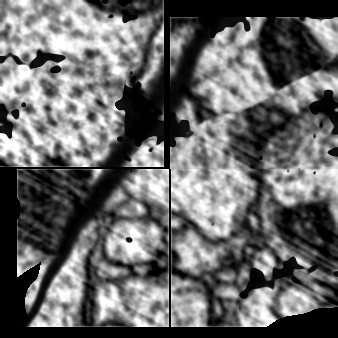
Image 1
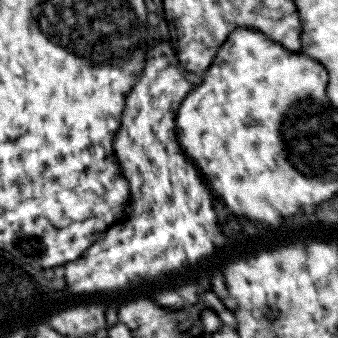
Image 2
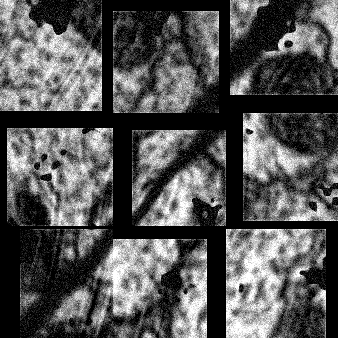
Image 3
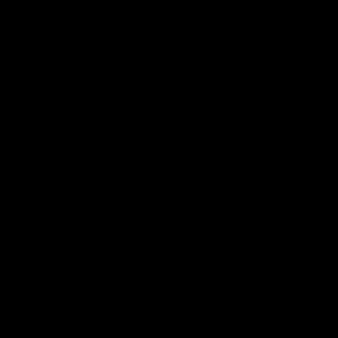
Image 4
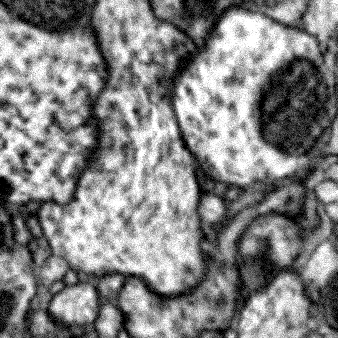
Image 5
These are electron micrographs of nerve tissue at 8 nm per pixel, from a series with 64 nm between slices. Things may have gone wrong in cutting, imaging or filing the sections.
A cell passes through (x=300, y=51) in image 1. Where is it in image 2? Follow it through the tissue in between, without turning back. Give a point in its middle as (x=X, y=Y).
(x=260, y=123)

